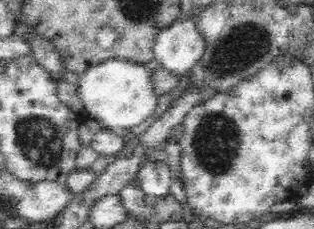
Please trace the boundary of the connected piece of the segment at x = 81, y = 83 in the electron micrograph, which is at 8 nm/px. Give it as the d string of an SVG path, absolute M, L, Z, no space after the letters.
M109 59L102 63L91 64L79 72L75 82L75 98L79 100L82 112L89 120L97 122L105 131L121 131L135 127L147 118L158 97L151 95L149 69L140 64L121 59Z

